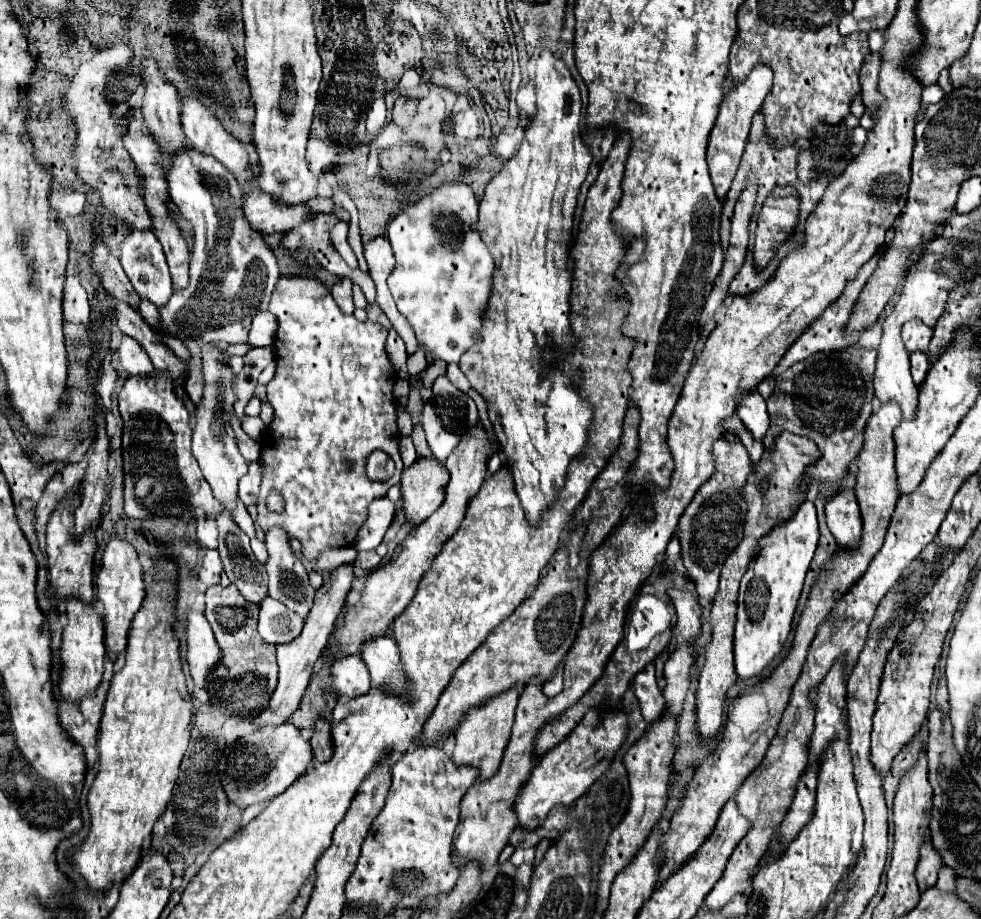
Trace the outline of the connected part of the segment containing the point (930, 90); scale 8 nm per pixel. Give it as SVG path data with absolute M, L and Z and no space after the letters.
M931 84L931 86L923 88L923 100L921 100L921 110L923 110L925 106L931 106L931 104L939 102L941 98L943 98L943 90L941 90L941 86L937 86L937 84Z

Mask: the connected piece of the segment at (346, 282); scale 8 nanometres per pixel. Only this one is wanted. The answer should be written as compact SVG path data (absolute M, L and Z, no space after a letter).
M339 278L335 288L335 302L339 304L343 314L353 314L353 298L351 298L351 280L349 278Z

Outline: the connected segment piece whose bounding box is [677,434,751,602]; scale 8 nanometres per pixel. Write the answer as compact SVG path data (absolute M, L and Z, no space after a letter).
M725 434L713 444L713 458L715 458L715 470L711 474L711 480L703 484L697 494L693 496L691 504L685 508L681 520L679 520L679 540L681 540L681 560L687 568L689 578L695 582L695 588L699 596L707 598L709 602L717 594L719 584L719 572L737 542L741 542L743 536L743 520L745 520L745 500L741 500L741 486L747 480L747 474L751 470L751 458L745 446L733 436Z

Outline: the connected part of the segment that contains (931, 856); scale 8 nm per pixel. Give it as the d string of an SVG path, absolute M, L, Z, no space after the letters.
M927 840L923 846L921 846L921 858L919 858L919 864L917 864L917 870L915 870L915 878L919 882L919 890L925 892L927 888L935 886L937 882L937 872L939 868L943 866L943 858L941 854L937 852L937 848L931 844L931 840Z

